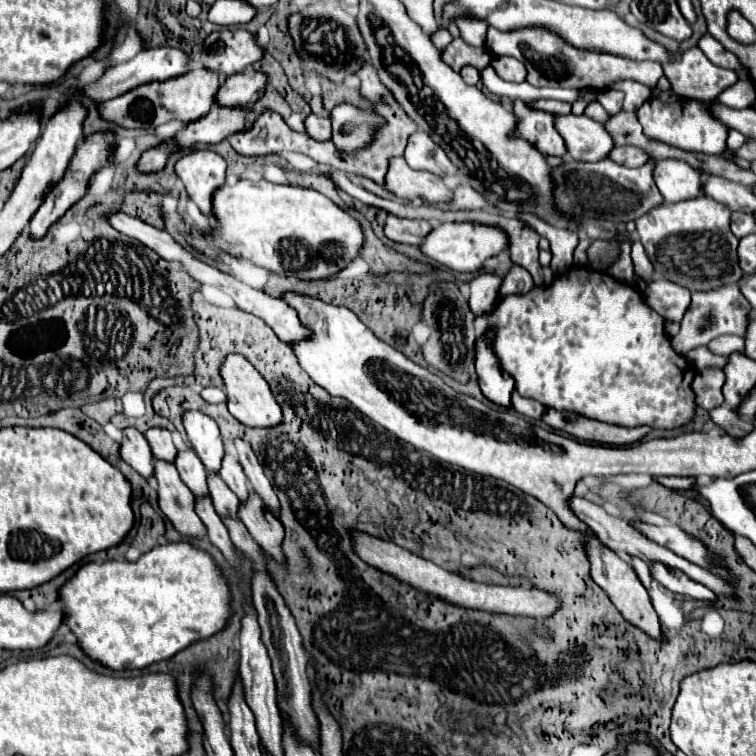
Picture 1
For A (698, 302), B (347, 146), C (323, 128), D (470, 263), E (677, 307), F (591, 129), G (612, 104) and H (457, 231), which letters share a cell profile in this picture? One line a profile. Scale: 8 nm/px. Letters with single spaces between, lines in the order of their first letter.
A
B
C
D H
E
F
G

